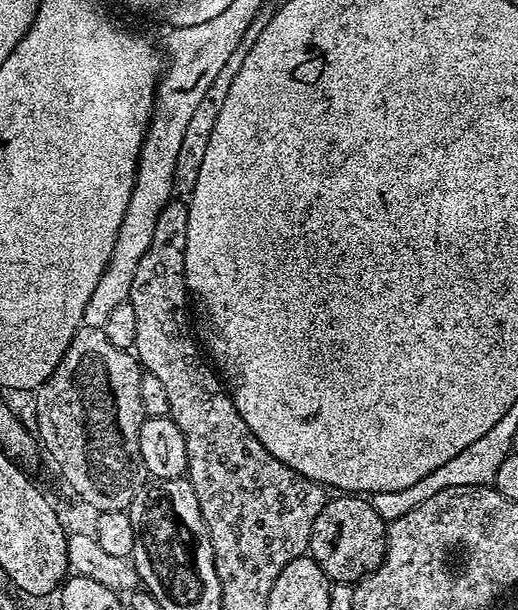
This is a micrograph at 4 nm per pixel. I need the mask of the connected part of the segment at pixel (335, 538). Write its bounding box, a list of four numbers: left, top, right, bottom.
[307,497,386,584]

